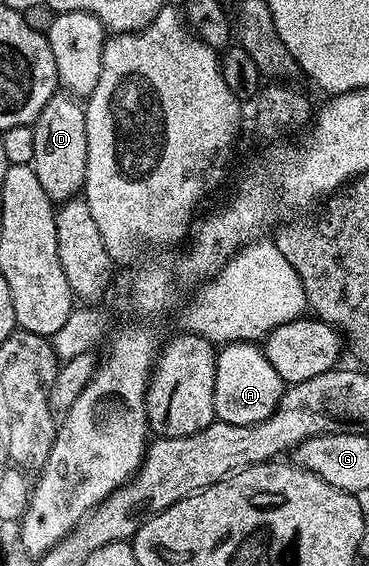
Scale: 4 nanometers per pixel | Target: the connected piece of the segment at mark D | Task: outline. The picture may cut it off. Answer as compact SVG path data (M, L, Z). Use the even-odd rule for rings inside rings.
M56 91L33 125L33 158L30 166L41 182L41 190L52 202L76 199L87 177L86 107L72 93Z

